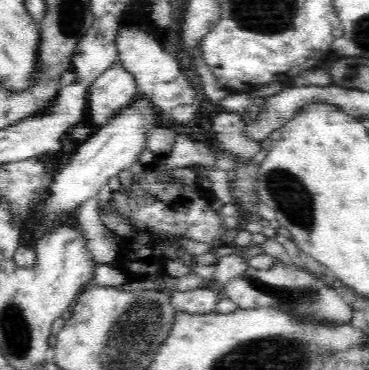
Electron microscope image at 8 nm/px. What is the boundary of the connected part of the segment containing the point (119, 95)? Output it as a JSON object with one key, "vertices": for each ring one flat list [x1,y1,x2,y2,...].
{"vertices":[[119,61,101,73,90,90,88,114,97,127,104,126,114,117,117,109,121,110,139,95,133,74,127,72]]}

